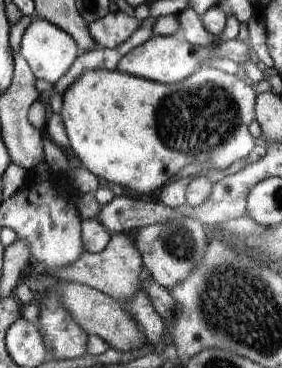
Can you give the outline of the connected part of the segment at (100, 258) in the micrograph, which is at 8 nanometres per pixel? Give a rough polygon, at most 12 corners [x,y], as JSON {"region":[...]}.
{"region":[[114,233],[101,253],[82,253],[56,276],[120,304],[139,291],[135,243]]}

